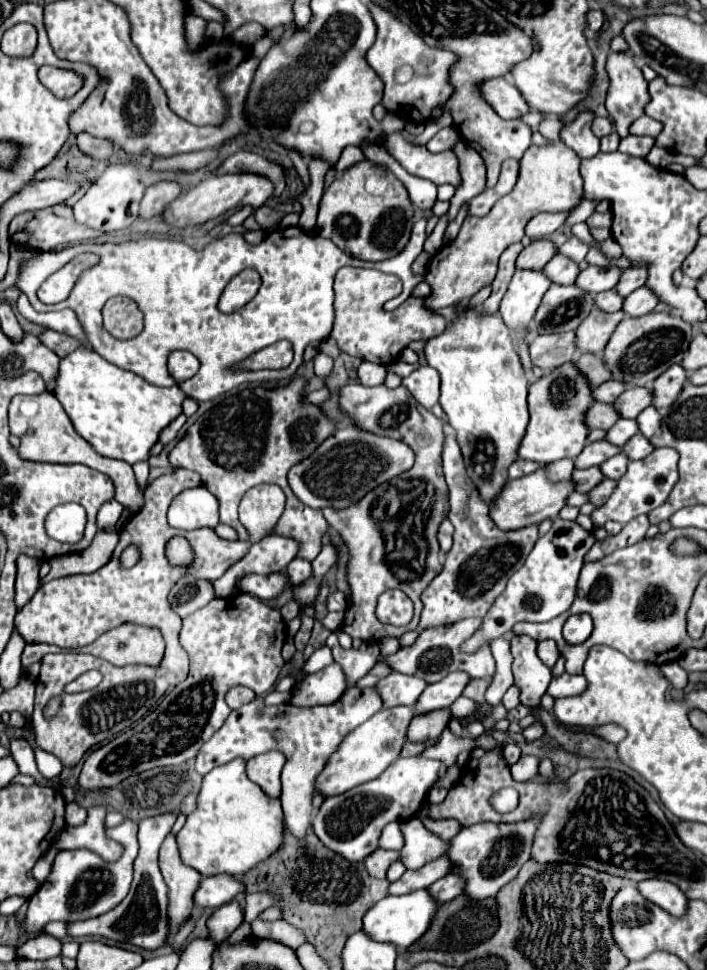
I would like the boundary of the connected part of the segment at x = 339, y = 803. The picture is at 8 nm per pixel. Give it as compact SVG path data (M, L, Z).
M409 757L397 759L385 769L385 773L369 783L353 787L341 795L327 797L313 819L315 835L333 851L349 857L349 861L363 861L373 849L377 849L377 837L381 829L391 821L407 821L415 817L427 795L427 789L439 777L441 761Z

